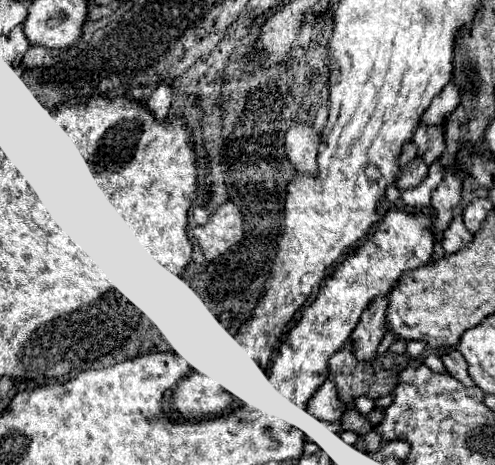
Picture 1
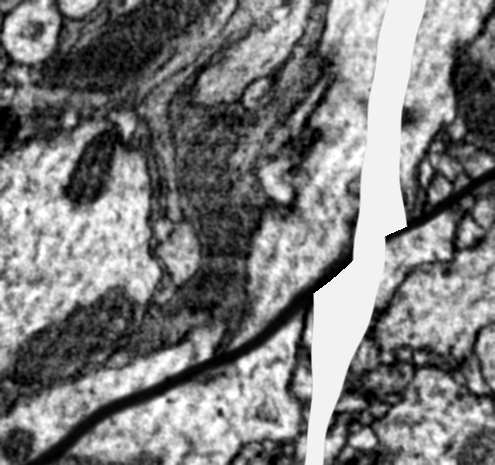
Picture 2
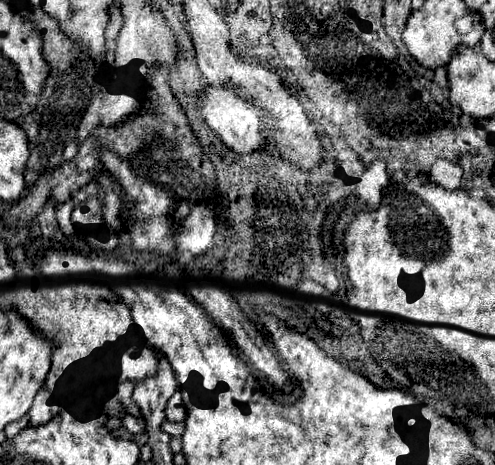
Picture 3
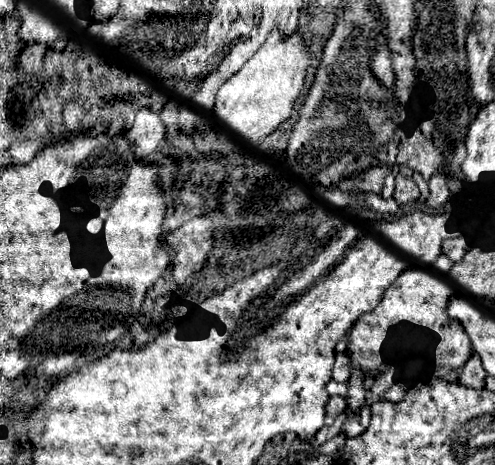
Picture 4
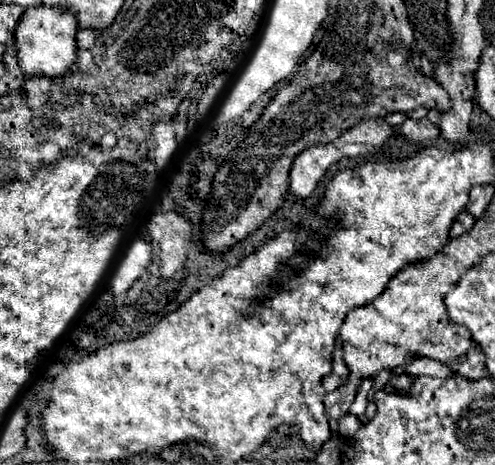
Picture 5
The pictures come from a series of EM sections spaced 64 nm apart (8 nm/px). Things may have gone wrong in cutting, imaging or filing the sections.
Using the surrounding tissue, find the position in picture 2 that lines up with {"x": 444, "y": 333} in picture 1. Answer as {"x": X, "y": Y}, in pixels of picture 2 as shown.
{"x": 458, "y": 332}

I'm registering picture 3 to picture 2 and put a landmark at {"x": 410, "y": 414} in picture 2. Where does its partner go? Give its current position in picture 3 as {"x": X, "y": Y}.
{"x": 103, "y": 441}

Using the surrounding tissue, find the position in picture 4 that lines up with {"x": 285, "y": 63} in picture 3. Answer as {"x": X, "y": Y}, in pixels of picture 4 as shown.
{"x": 219, "y": 39}

